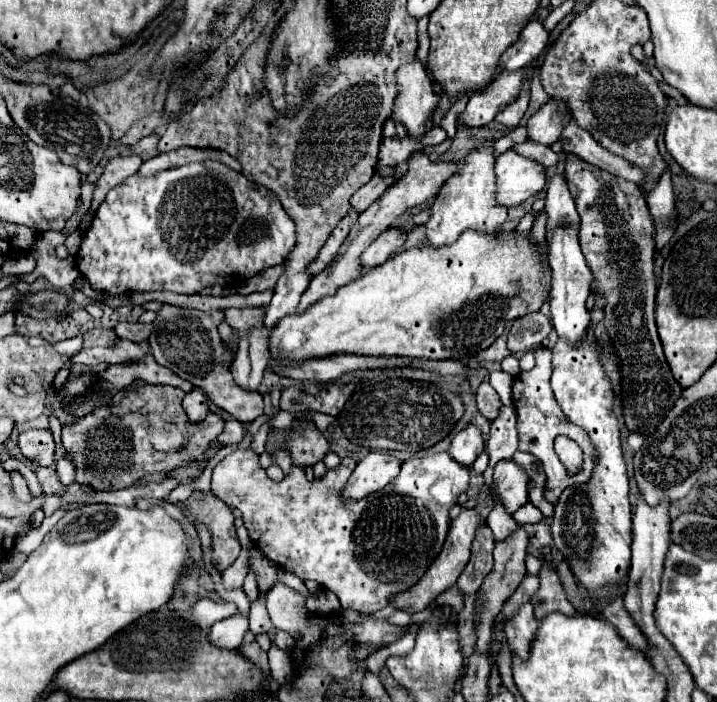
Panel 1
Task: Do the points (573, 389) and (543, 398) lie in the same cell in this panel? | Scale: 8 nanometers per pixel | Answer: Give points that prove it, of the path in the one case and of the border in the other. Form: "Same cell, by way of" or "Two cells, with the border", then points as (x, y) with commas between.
Two cells, with the border (552, 350), (552, 376), (550, 383), (555, 398), (563, 409), (564, 415), (573, 424), (580, 426), (582, 431), (588, 434), (591, 441)

